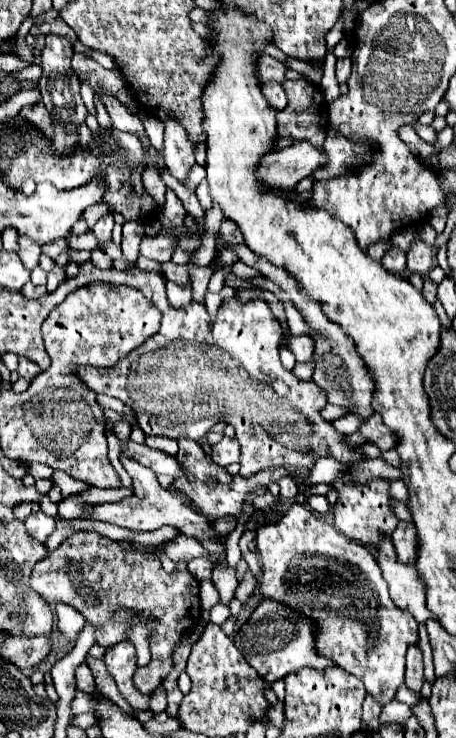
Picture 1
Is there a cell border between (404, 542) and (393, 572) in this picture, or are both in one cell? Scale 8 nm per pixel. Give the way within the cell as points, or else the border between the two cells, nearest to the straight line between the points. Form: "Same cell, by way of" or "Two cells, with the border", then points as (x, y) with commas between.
Two cells, with the border (391, 539), (393, 543), (393, 548), (395, 548), (397, 553), (397, 560), (400, 563), (415, 565)

